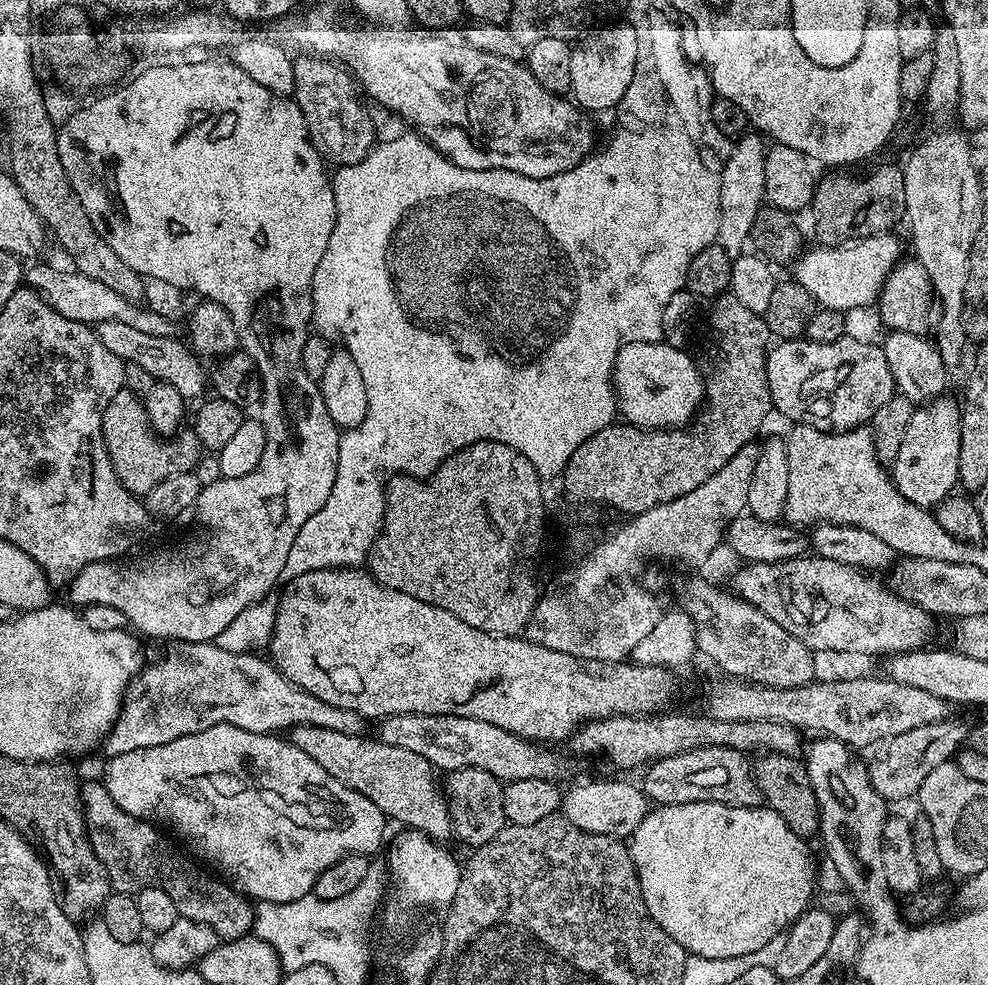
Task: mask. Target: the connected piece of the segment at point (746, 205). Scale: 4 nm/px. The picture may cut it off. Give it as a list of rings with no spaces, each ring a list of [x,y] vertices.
[[[745,134],[731,145],[728,161],[722,170],[720,221],[716,239],[734,258],[745,251],[744,243],[746,245],[749,243],[754,218],[760,213],[761,207],[765,203],[767,153],[768,148],[765,141],[759,135]]]

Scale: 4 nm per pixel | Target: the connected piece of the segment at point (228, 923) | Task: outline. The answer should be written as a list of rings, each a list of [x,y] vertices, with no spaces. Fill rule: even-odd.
[[[85,783],[80,790],[80,800],[84,803],[88,841],[92,844],[94,854],[98,854],[98,862],[106,866],[106,874],[115,891],[135,894],[147,888],[166,890],[166,894],[174,898],[174,906],[178,906],[183,919],[210,926],[210,930],[214,930],[221,941],[237,940],[253,931],[256,910],[249,897],[205,870],[195,859],[187,860],[163,836],[165,833],[155,823],[134,818],[134,814],[126,814],[126,810],[122,810],[122,806],[110,798],[103,783]]]

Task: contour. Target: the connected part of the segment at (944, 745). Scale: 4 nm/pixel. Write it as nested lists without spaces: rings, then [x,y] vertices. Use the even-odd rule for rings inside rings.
[[[949,718],[942,722],[918,726],[918,730],[906,730],[906,734],[898,734],[887,741],[885,748],[888,749],[876,761],[871,761],[870,771],[874,790],[878,790],[878,794],[886,802],[908,800],[911,796],[913,799],[919,793],[922,782],[926,782],[927,776],[937,766],[949,763],[961,751],[969,731],[969,725],[966,726],[955,718]]]

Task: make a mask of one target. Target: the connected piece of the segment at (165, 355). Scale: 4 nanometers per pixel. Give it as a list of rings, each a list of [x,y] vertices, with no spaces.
[[[102,322],[95,325],[98,338],[110,354],[118,354],[118,358],[125,364],[142,366],[156,381],[174,386],[178,394],[182,394],[185,401],[192,402],[195,396],[203,397],[204,384],[206,388],[206,368],[204,370],[201,357],[193,352],[183,339],[176,340],[175,335],[155,336],[142,334],[142,330],[134,330],[134,326],[126,326],[126,322]]]

